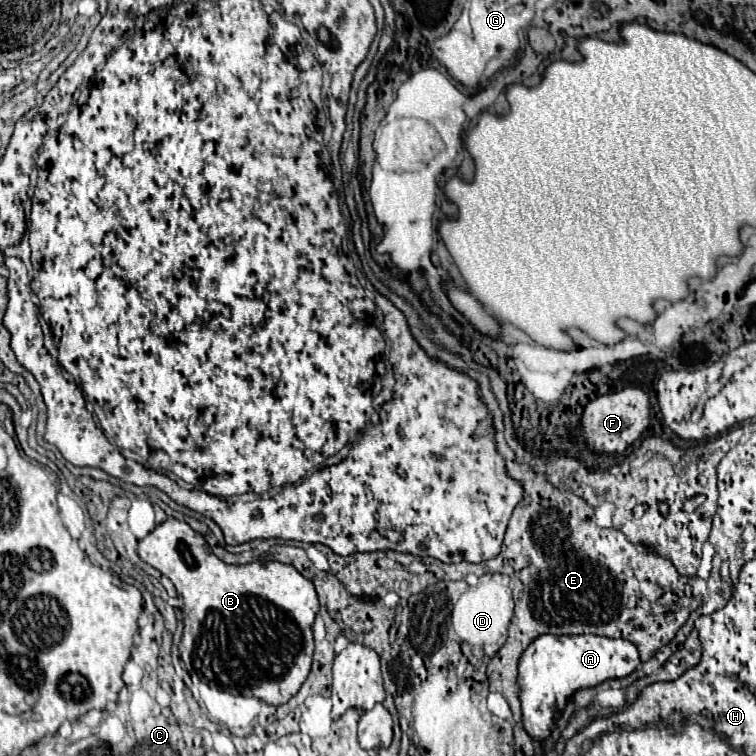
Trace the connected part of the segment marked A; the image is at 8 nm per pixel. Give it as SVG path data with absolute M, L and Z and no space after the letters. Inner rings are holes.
M539 636L523 652L519 662L519 688L521 688L521 706L523 706L523 728L533 740L547 740L551 730L557 724L559 714L565 710L569 700L577 690L593 688L605 680L625 678L641 664L637 648L623 638L601 638L601 636Z

